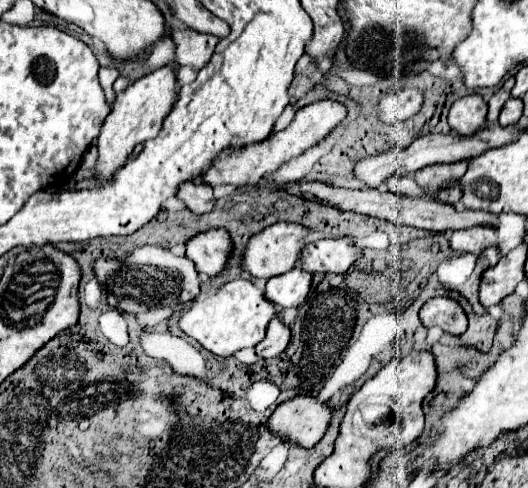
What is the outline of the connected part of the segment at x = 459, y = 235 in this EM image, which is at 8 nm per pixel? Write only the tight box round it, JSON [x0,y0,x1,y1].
[450,224,498,254]

